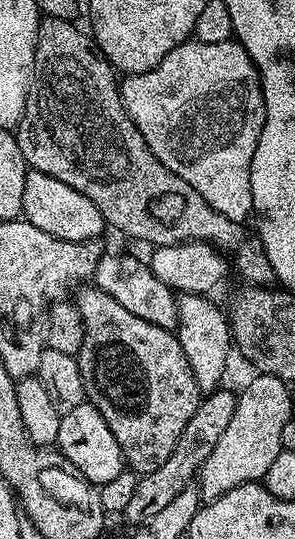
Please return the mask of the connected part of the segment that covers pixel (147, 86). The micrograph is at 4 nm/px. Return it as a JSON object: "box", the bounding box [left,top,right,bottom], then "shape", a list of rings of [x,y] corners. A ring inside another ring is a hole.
{"box":[119,39,265,222],"shape":[[[190,39],[170,51],[151,71],[126,76],[119,86],[125,114],[139,127],[139,135],[143,135],[155,159],[175,171],[179,179],[187,179],[219,215],[244,222],[245,216],[253,213],[251,159],[265,122],[261,78],[245,48],[233,39],[223,43]]]}

